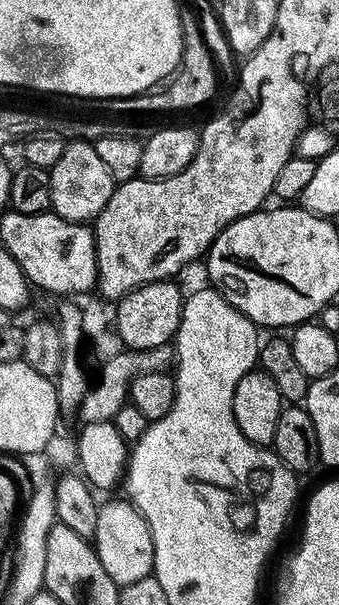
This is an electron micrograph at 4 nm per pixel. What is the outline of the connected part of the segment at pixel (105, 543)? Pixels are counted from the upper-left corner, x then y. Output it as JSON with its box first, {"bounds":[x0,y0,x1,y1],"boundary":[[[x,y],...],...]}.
{"bounds":[92,499,154,586],"boundary":[[[127,499],[103,503],[96,518],[96,534],[92,541],[100,558],[100,566],[108,570],[108,578],[119,586],[140,582],[154,571],[154,543],[148,522]]]}

